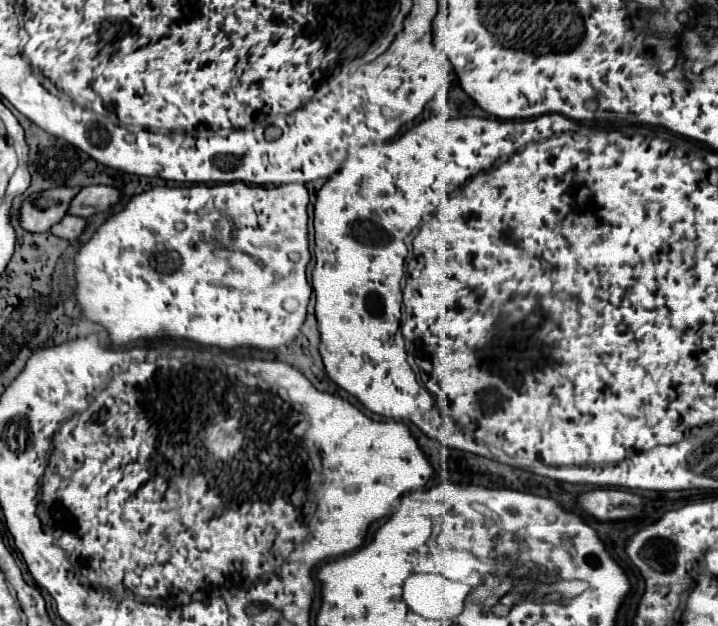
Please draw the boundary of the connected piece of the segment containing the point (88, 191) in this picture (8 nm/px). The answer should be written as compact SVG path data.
M85 186L73 196L67 214L89 218L97 212L109 210L109 206L113 206L117 200L119 200L119 190L117 188L111 188L111 186Z

